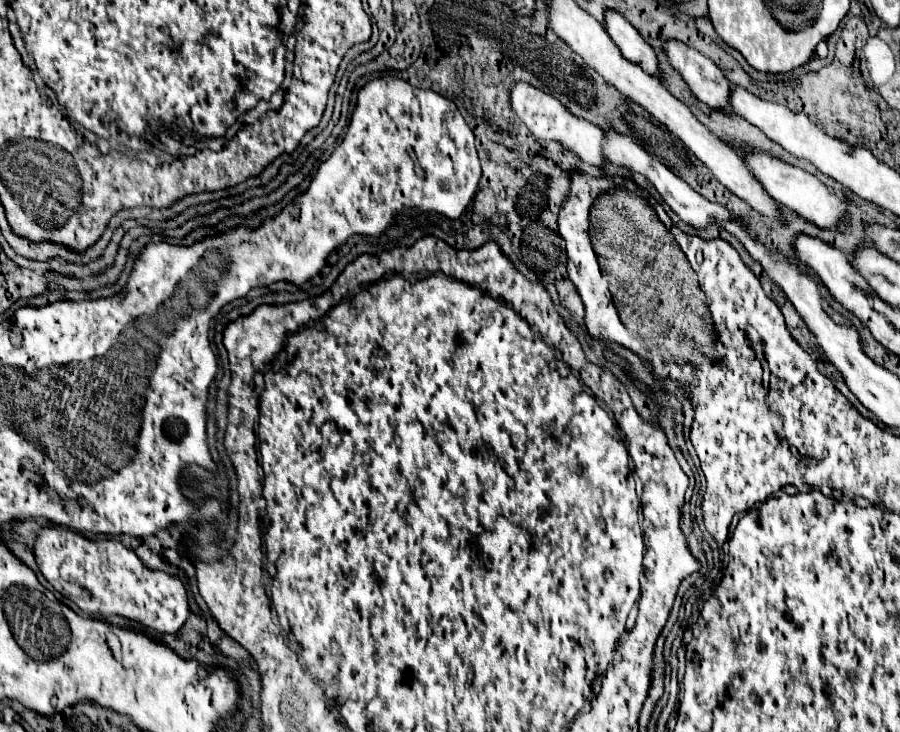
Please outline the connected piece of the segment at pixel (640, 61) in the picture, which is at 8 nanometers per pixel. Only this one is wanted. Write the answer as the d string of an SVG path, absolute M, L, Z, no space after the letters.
M605 10L605 20L607 20L607 34L621 48L623 56L633 64L641 66L647 74L661 78L657 54L647 44L647 40L619 12Z

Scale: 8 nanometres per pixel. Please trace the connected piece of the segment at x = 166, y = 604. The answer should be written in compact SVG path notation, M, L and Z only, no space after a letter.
M45 526L39 530L33 552L45 580L86 614L131 618L163 634L175 634L189 616L189 602L181 580L159 570L143 568L135 552L115 542L115 538L89 540L67 528Z

